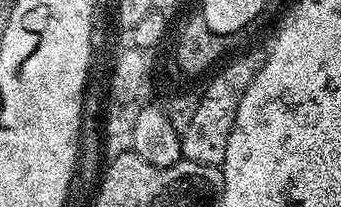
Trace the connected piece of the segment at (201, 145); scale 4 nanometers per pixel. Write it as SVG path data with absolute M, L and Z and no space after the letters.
M253 51L250 53L250 55L241 55L238 57L238 59L232 59L233 58L230 58L228 60L230 63L227 64L226 67L223 68L222 71L219 72L218 75L206 85L205 92L200 92L197 100L197 108L190 117L190 120L187 124L187 129L181 132L181 157L186 163L198 163L199 165L207 165L208 167L221 167L225 162L225 158L227 157L227 141L231 141L231 129L235 125L235 117L239 113L239 101L243 101L243 93L247 93L247 85L251 85L251 81L255 81L255 77L259 73L259 69L261 68L263 62L263 55L262 52L259 53L257 51Z

